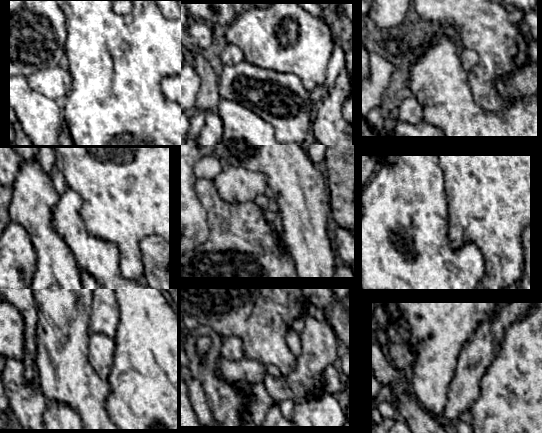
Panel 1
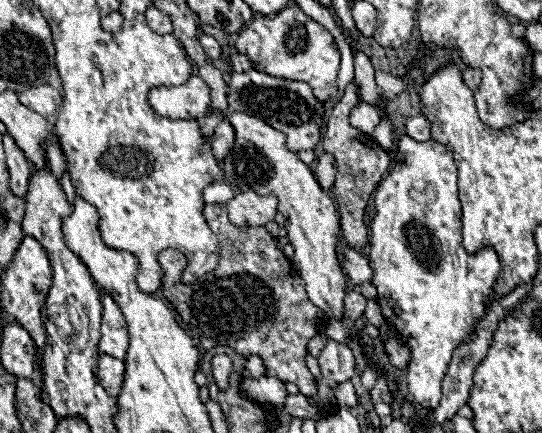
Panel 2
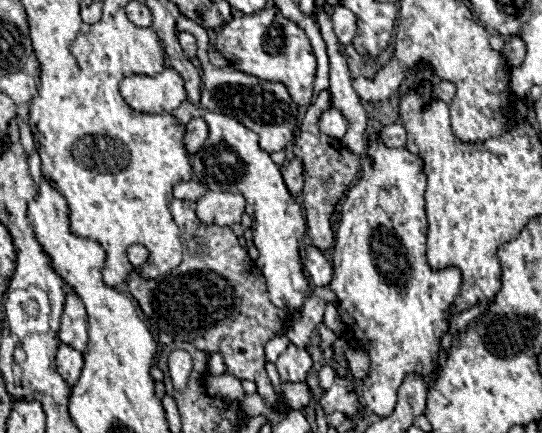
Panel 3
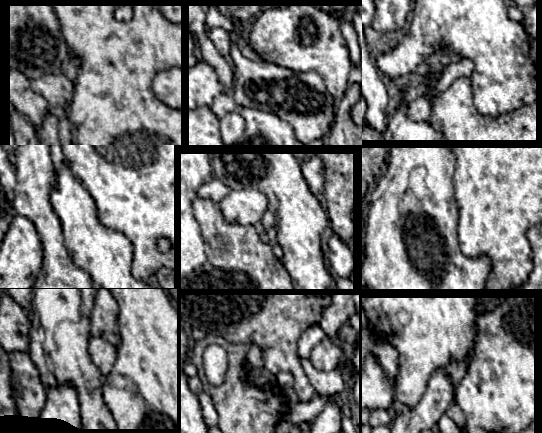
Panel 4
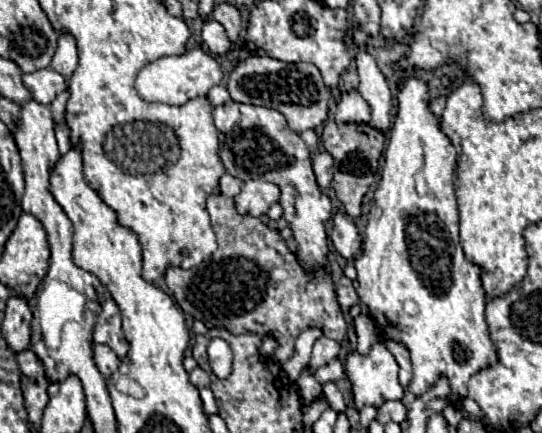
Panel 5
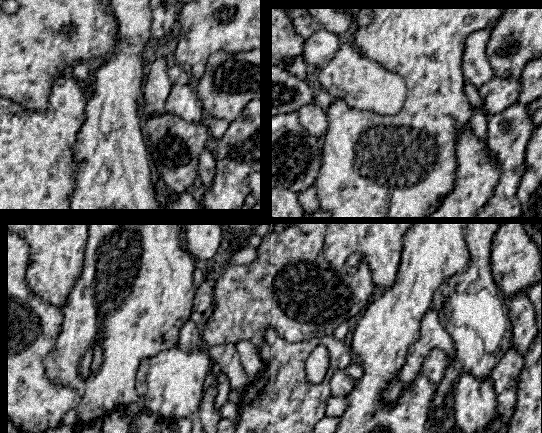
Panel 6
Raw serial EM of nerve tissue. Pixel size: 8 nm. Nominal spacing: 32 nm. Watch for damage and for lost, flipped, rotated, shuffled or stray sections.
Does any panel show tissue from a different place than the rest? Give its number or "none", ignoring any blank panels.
none

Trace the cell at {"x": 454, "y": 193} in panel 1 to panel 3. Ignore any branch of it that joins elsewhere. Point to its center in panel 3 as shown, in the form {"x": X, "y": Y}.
{"x": 478, "y": 196}

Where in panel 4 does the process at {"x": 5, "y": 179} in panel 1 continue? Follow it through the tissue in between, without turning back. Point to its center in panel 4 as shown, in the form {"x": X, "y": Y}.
{"x": 26, "y": 140}

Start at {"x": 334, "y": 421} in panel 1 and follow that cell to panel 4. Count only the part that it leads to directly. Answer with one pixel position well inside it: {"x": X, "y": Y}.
{"x": 329, "y": 423}

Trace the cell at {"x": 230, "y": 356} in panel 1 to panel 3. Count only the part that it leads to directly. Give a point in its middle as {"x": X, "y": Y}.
{"x": 215, "y": 368}

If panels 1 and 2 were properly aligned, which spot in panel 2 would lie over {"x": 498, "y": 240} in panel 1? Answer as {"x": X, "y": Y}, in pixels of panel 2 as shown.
{"x": 514, "y": 237}

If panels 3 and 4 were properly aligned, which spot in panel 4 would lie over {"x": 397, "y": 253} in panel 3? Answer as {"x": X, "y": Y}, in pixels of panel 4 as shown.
{"x": 429, "y": 237}

